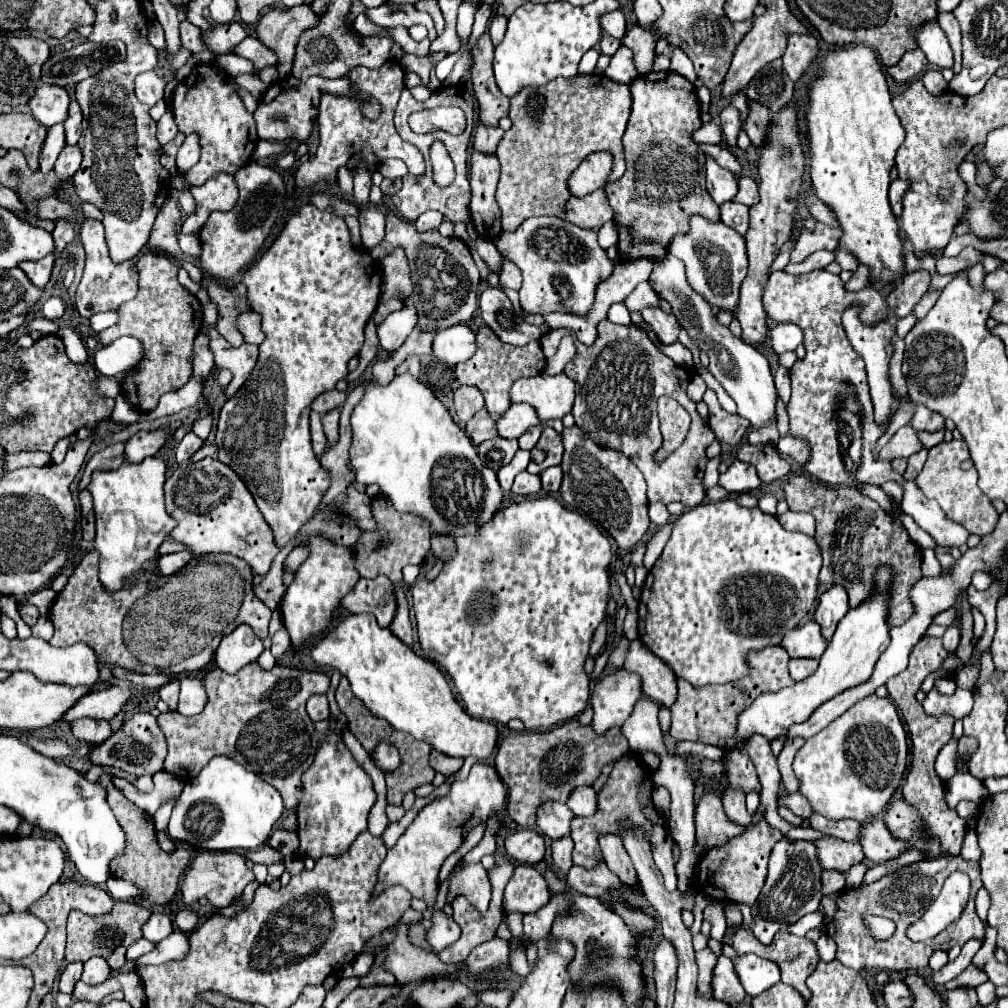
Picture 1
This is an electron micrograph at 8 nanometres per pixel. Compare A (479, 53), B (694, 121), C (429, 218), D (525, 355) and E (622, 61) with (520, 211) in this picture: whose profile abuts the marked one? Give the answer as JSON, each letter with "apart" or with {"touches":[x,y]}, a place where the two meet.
{"A":{"touches":[509,106]},"B":{"touches":[622,137]},"C":"apart","D":"apart","E":{"touches":[614,80]}}

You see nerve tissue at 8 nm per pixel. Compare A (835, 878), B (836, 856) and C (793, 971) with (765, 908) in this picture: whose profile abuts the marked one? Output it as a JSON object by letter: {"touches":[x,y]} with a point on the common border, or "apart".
{"A":{"touches":[820,883]},"B":{"touches":[816,855]},"C":{"touches":[759,938]}}

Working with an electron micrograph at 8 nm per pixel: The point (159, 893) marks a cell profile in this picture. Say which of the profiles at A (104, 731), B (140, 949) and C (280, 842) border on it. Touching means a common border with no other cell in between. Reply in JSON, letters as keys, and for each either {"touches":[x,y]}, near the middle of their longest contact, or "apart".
{"A":"apart","B":"apart","C":"apart"}

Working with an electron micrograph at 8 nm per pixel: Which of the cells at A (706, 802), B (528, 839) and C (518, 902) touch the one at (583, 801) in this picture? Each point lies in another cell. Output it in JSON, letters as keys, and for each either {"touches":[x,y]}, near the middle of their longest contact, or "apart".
{"A":"apart","B":"apart","C":"apart"}

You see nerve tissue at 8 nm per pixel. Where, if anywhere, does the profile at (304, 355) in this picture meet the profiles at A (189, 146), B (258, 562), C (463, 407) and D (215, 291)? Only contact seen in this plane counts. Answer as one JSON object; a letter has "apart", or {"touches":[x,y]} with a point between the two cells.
{"A":"apart","B":{"touches":[252,498]},"C":"apart","D":{"touches":[245,296]}}

